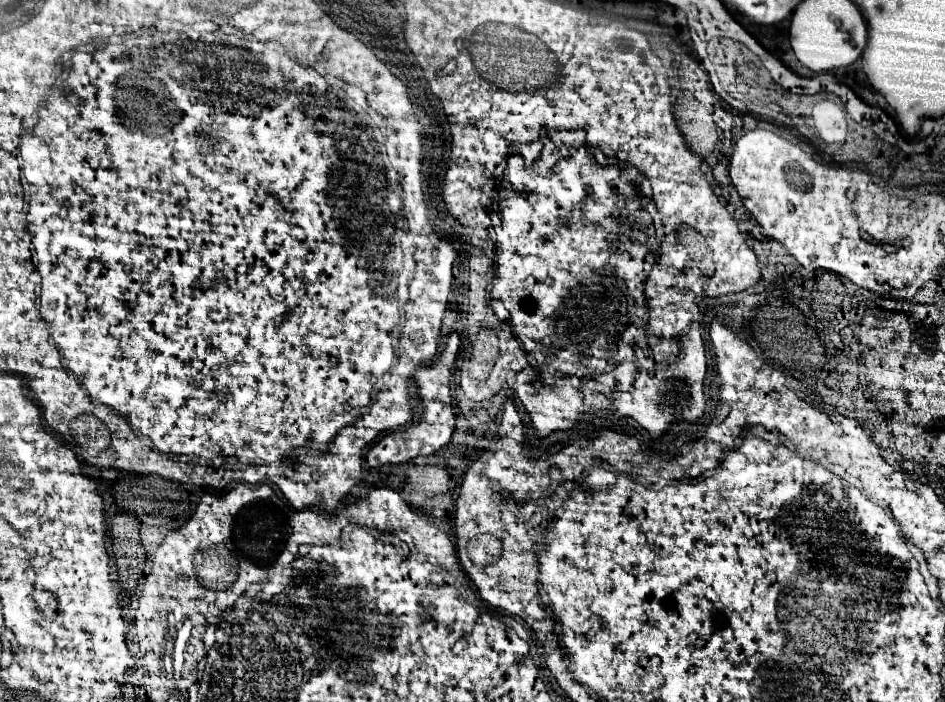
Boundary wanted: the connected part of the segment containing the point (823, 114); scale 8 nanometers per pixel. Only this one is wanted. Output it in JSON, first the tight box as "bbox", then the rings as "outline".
{"bbox":[814,101,848,143],"outline":[[[820,101],[814,107],[814,125],[824,143],[846,143],[848,125],[846,113],[832,101]]]}

